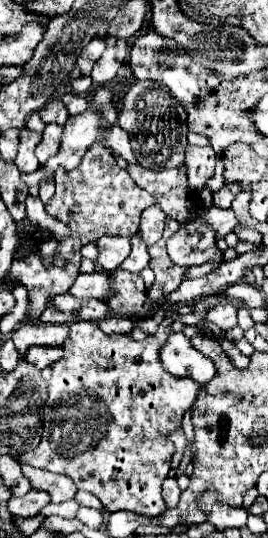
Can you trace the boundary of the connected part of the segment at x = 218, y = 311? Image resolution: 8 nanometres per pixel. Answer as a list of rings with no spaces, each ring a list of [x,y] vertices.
[[[218,305],[218,307],[210,309],[206,313],[206,317],[212,323],[216,323],[222,331],[230,331],[230,329],[234,329],[238,325],[237,313],[238,309],[232,307],[232,305]]]

